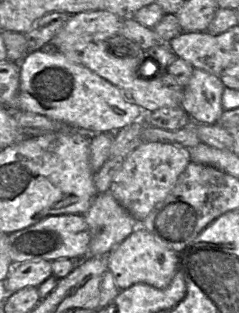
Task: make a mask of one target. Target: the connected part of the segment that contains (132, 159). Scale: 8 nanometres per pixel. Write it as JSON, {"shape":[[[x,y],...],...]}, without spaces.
{"shape":[[[143,142],[124,160],[109,192],[139,223],[173,190],[180,174],[191,162],[189,149],[162,142]]]}

